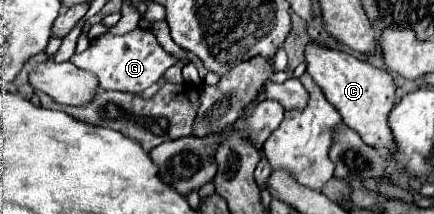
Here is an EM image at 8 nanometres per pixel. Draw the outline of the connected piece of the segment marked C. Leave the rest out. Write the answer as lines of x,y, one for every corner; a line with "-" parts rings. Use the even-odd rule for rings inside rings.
316,40
306,44
304,62
306,62
306,72
312,76
312,80
322,90
326,100
340,112
348,128
356,130
360,138
374,148
382,146
394,150
392,132
388,128
388,112
394,106
396,84
386,70
374,68
368,62
362,62
348,52
328,48
324,44
318,44

